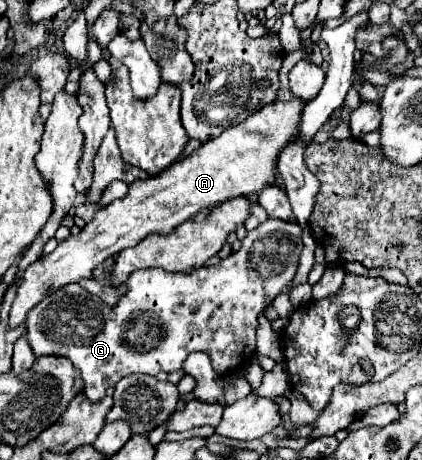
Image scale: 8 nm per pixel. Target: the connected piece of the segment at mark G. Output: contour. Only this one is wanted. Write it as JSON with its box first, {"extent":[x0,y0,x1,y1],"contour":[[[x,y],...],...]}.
{"extent":[27,219,301,403],"contour":[[[267,219],[257,229],[247,233],[237,253],[231,253],[217,265],[203,265],[189,273],[169,273],[161,267],[133,271],[125,283],[127,293],[121,295],[117,305],[107,305],[97,295],[93,303],[93,295],[87,289],[71,283],[47,295],[27,313],[27,341],[35,357],[69,357],[71,363],[81,371],[81,377],[85,381],[83,393],[87,395],[87,399],[91,399],[91,403],[103,399],[107,389],[115,387],[119,379],[131,373],[157,375],[181,369],[183,359],[187,359],[189,351],[205,351],[211,357],[213,369],[223,375],[231,367],[237,367],[241,361],[249,363],[255,351],[257,315],[267,305],[271,305],[271,301],[287,283],[293,281],[299,267],[301,249],[301,227],[297,223]]]}

